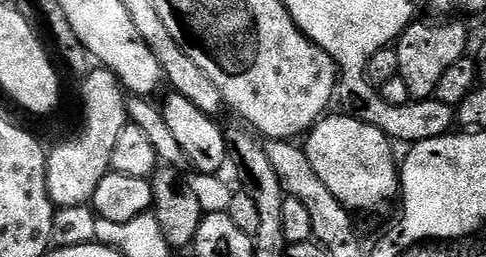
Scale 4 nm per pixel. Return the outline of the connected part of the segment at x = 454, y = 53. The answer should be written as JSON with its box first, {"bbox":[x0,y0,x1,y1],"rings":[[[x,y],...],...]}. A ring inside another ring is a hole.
{"bbox":[395,18,469,102],"rings":[[[445,18],[437,22],[441,24],[414,22],[396,41],[395,47],[399,58],[397,74],[403,78],[403,82],[407,82],[410,101],[425,102],[436,97],[439,78],[443,78],[444,72],[451,66],[455,66],[455,62],[466,59],[468,52],[465,51],[469,48],[469,28],[457,20],[460,19]]]}

